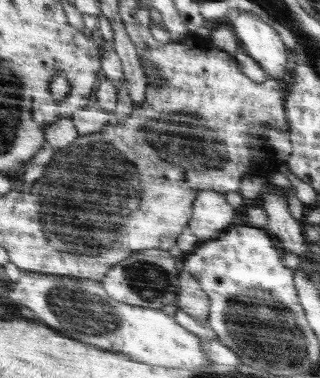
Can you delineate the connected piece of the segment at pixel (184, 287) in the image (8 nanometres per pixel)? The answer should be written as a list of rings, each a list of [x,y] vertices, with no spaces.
[[[180,272],[179,290],[176,296],[177,308],[193,316],[201,323],[209,317],[209,297],[200,288],[200,284],[196,282],[196,278],[188,272]]]

